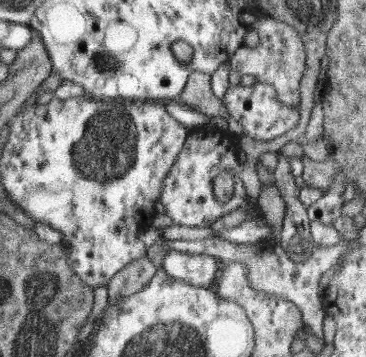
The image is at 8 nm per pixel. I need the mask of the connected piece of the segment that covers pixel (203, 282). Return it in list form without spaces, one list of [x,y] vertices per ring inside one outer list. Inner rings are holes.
[[[173,249],[164,254],[162,267],[169,276],[202,288],[211,288],[221,270],[219,258],[209,252],[197,254]]]

